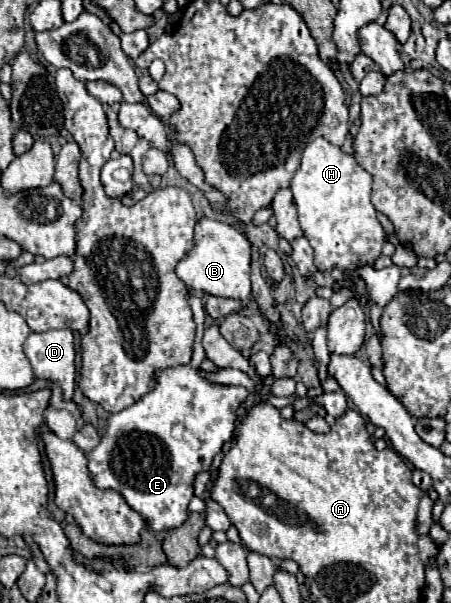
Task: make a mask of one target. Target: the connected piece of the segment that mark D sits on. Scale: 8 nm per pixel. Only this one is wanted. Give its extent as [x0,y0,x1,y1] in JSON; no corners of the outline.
[25,329,75,399]

